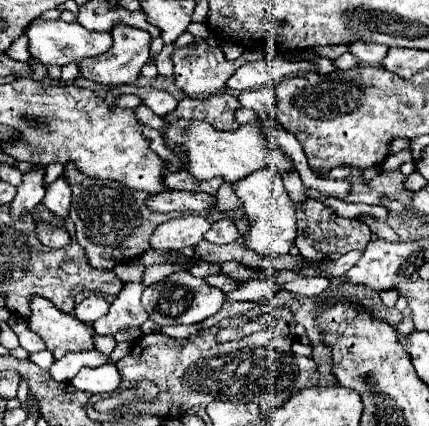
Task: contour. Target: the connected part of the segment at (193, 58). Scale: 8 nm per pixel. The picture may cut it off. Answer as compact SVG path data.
M194 40L194 44L190 46L182 46L176 48L176 52L172 54L172 62L174 62L174 78L176 78L176 86L182 88L188 96L200 96L200 94L214 94L220 88L226 86L226 80L234 74L234 70L246 62L252 60L264 60L266 58L265 50L245 50L244 54L230 62L224 58L222 50L218 46L210 46L204 40Z

